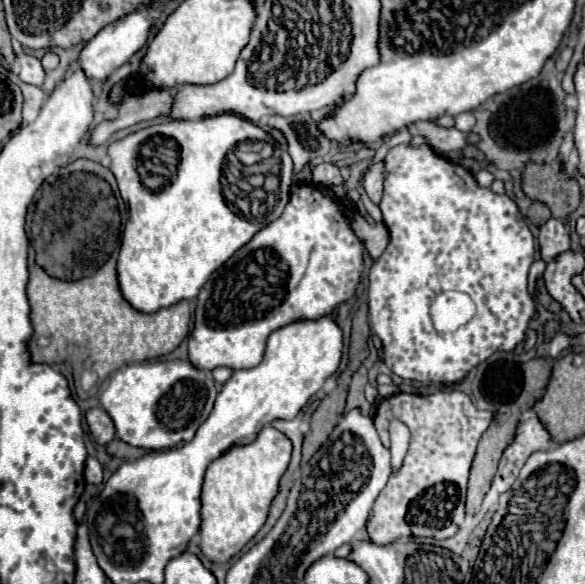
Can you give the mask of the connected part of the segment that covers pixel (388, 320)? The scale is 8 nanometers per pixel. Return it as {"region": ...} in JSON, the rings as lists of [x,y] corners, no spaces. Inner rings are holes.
{"region":[[[407,143],[403,145],[397,145],[393,147],[387,157],[385,157],[385,191],[383,191],[383,199],[379,203],[381,211],[383,211],[383,221],[389,229],[389,235],[391,235],[391,241],[385,249],[385,253],[377,259],[377,263],[371,267],[371,273],[369,273],[369,321],[371,321],[371,329],[375,331],[375,335],[381,339],[383,343],[383,361],[385,365],[399,377],[403,379],[413,379],[413,381],[419,381],[419,383],[457,383],[457,381],[463,381],[467,377],[467,373],[477,367],[479,363],[483,363],[489,355],[493,355],[495,351],[511,351],[515,349],[523,337],[525,337],[525,331],[527,331],[527,325],[533,317],[533,311],[535,311],[535,299],[529,295],[529,283],[527,283],[527,275],[529,275],[529,267],[535,259],[535,241],[533,241],[533,235],[525,223],[525,219],[521,217],[519,213],[519,207],[515,205],[513,199],[509,199],[507,195],[497,195],[493,193],[489,187],[479,187],[473,179],[473,175],[457,165],[457,163],[451,163],[443,157],[439,157],[429,145],[425,147],[409,147]],[[443,291],[465,291],[473,303],[477,305],[477,315],[465,323],[465,329],[459,329],[455,333],[437,333],[431,325],[431,317],[429,317],[429,305],[433,301],[435,295],[443,293]]]}

